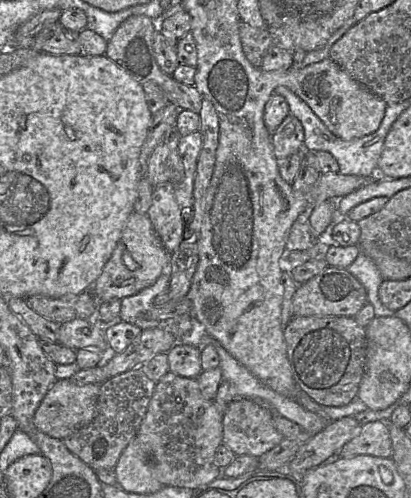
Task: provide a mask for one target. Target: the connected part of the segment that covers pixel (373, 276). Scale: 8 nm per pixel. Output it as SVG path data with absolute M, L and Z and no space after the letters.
M360 252L355 261L346 269L364 286L368 302L374 307L377 317L394 316L395 311L385 307L379 299L378 289L384 279L371 258Z

